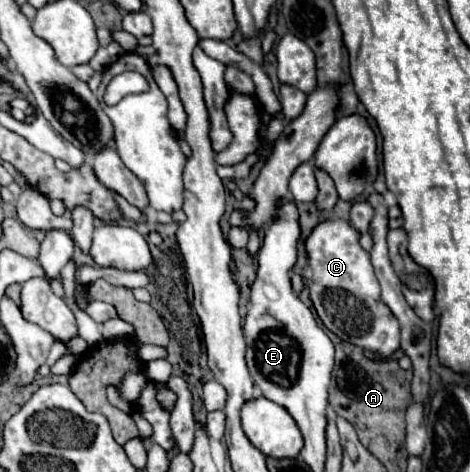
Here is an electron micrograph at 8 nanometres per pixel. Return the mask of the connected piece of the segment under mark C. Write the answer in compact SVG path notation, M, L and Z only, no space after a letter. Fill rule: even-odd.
M341 218L325 220L325 222L319 222L311 230L311 234L305 240L305 250L307 250L309 266L313 272L311 282L309 282L309 296L323 326L331 332L337 332L341 340L375 350L381 356L393 354L399 348L399 324L397 324L397 318L391 314L389 306L381 300L381 288L373 274L371 256L359 246L359 232L347 220L341 220Z

